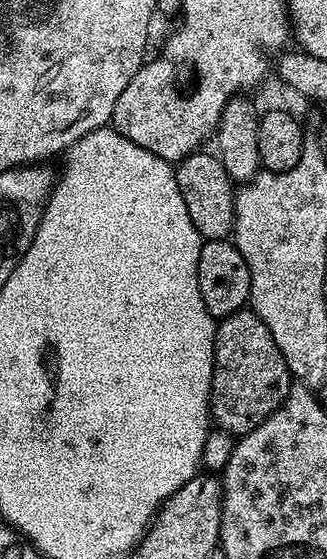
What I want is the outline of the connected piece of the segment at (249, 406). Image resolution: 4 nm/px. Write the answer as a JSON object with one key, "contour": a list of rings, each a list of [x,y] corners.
{"contour":[[[244,309],[218,320],[215,328],[215,364],[211,382],[210,413],[210,418],[218,430],[238,437],[257,429],[257,425],[264,423],[285,401],[291,386],[291,370],[285,365],[285,357],[281,357],[281,349],[277,349],[277,341],[273,341],[273,333],[265,329],[265,321],[261,321],[261,317],[257,317],[250,309]]]}

